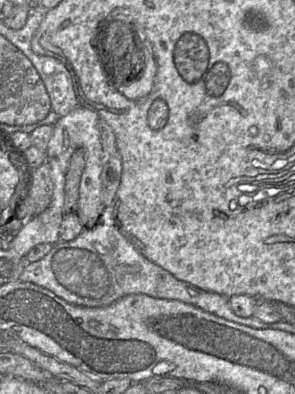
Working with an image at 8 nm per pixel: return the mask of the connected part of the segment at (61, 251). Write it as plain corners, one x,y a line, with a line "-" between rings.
111,206
105,207
93,228
84,229
74,240
55,243
41,260
27,263
19,281
44,287
66,302
83,307
106,307
124,296
145,294
159,299
181,301
225,320
255,329
272,327
272,323
262,322
253,316
238,316
231,309
227,297
178,280
146,259
115,226

